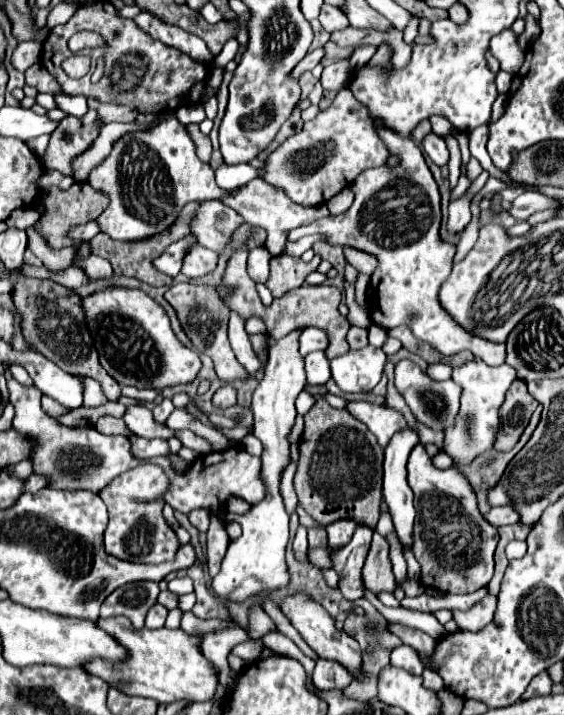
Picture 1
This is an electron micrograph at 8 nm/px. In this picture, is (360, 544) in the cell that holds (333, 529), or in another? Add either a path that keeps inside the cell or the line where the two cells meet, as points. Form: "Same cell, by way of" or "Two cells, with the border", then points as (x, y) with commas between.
Two cells, with the border (329, 550), (339, 550), (339, 547), (346, 546), (346, 544), (350, 542), (351, 537), (355, 534), (357, 525)

